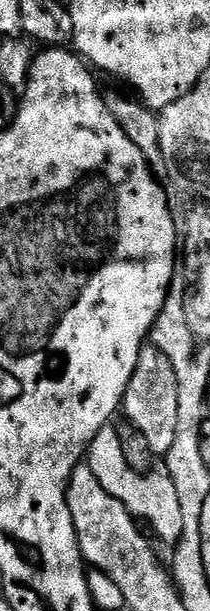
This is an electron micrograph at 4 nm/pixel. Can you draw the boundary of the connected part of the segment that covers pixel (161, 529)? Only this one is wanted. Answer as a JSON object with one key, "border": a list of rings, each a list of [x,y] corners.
{"border":[[[107,425],[100,429],[100,433],[96,433],[88,448],[88,462],[92,473],[96,473],[96,481],[100,481],[100,485],[104,485],[104,489],[116,497],[116,501],[123,503],[135,520],[147,519],[151,529],[167,545],[173,545],[182,538],[184,520],[180,514],[180,497],[176,493],[176,485],[165,473],[150,475],[154,473],[143,473],[130,467],[128,461],[124,461],[124,449],[117,426]]]}

